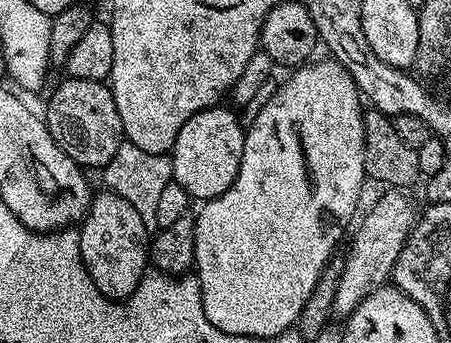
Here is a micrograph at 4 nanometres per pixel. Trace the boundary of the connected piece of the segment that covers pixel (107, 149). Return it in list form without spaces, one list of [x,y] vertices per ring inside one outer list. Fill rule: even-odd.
[[[68,77],[52,93],[48,101],[48,110],[43,110],[42,116],[48,123],[48,130],[70,155],[85,170],[103,170],[104,166],[114,158],[121,141],[125,140],[122,119],[118,115],[118,107],[114,103],[114,95],[111,88],[105,82],[91,81],[90,79],[78,79]]]

